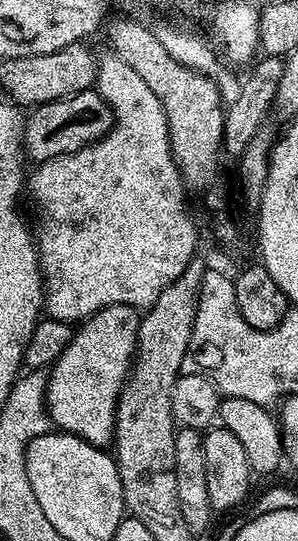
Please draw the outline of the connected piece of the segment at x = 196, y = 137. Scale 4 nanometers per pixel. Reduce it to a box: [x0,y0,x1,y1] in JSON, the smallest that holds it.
[106,17,225,183]

